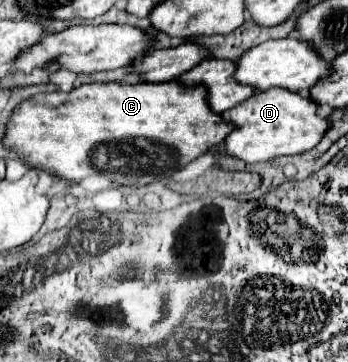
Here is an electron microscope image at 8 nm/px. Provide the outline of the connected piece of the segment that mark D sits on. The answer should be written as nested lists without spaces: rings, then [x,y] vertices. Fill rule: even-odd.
[[[281,87],[257,91],[245,103],[223,113],[227,121],[237,125],[237,129],[225,139],[229,155],[247,163],[259,163],[281,155],[299,155],[311,151],[329,129],[329,119],[319,117],[317,109],[319,105],[309,95],[293,93]]]

